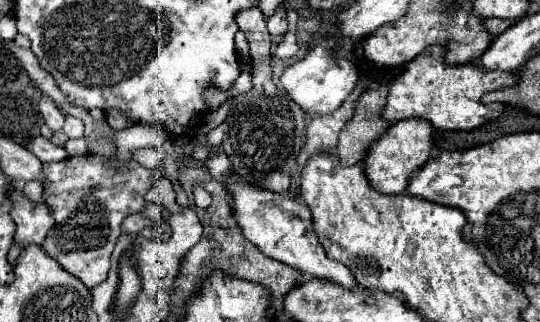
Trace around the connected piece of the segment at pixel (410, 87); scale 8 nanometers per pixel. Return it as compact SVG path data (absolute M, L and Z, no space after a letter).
M433 45L429 51L417 55L409 63L407 71L391 83L383 117L387 121L425 117L433 123L435 129L441 131L455 131L455 129L471 131L499 117L507 109L507 105L499 105L499 103L483 105L481 97L487 91L511 87L515 85L515 81L519 81L519 73L483 73L481 69L475 69L475 63L447 65L443 57L443 47Z

